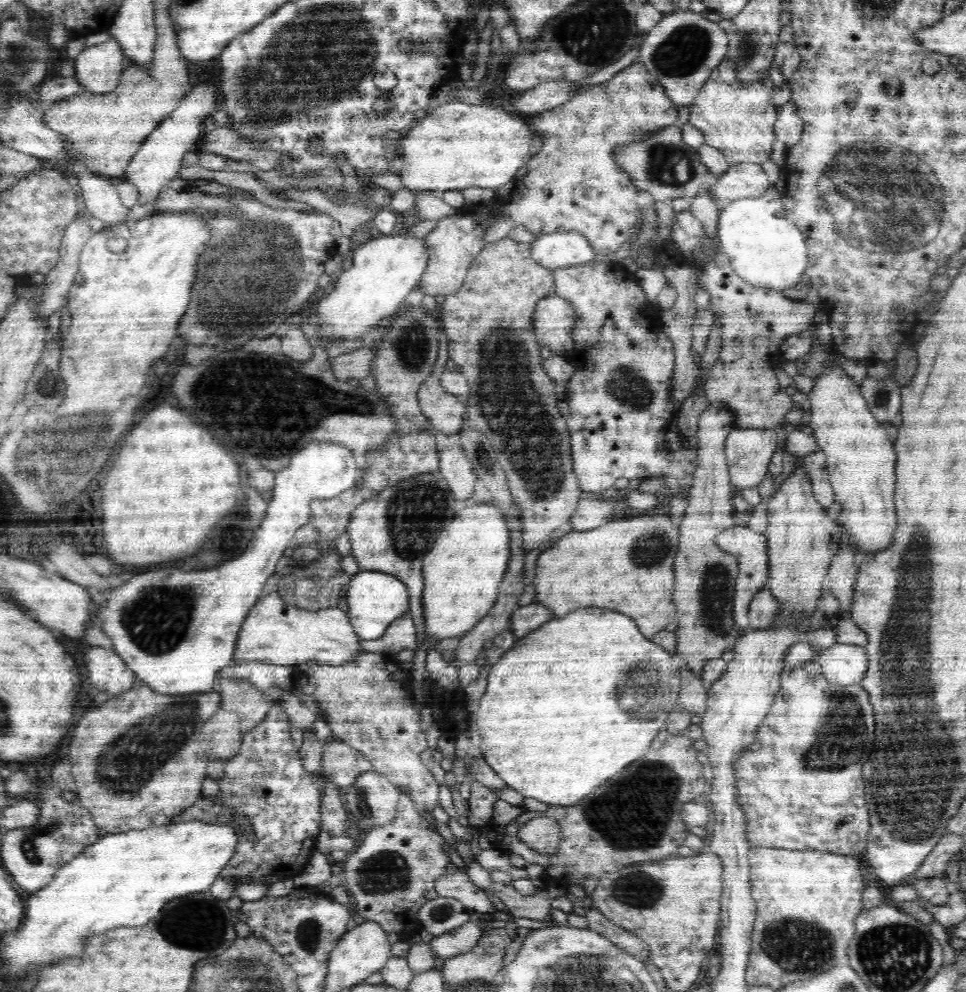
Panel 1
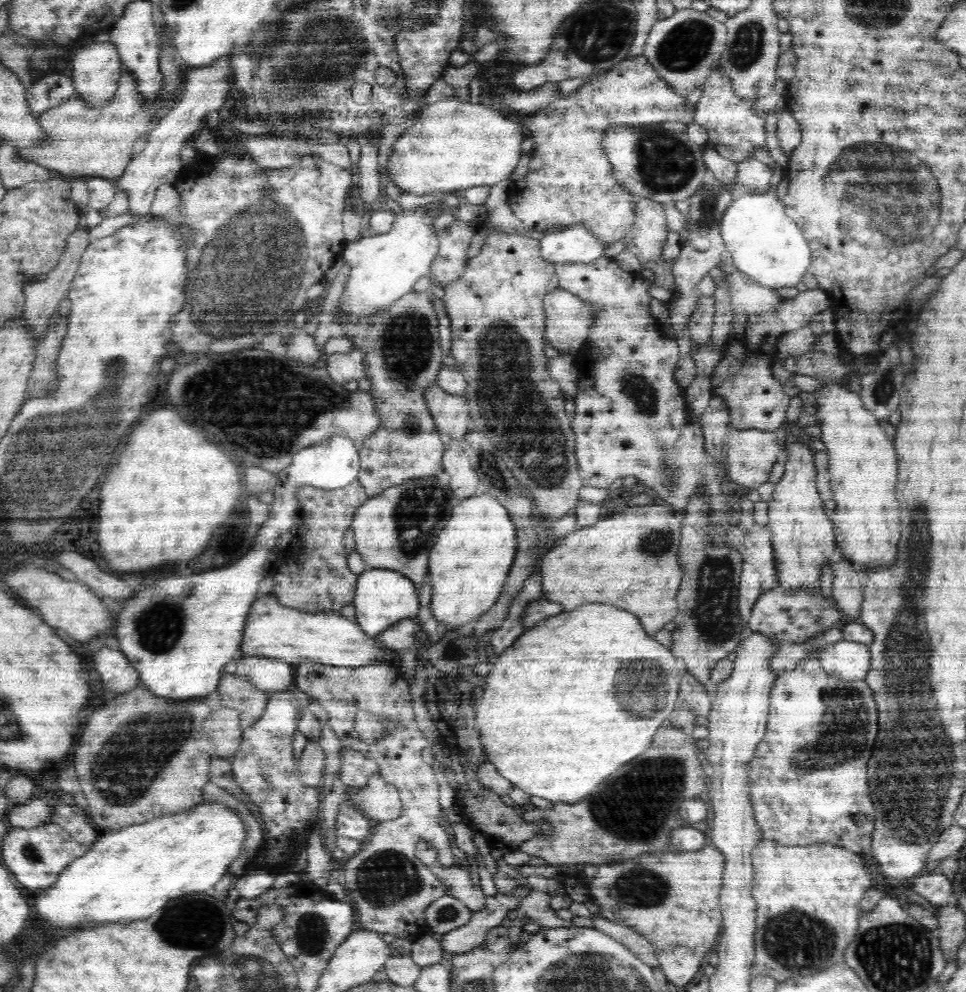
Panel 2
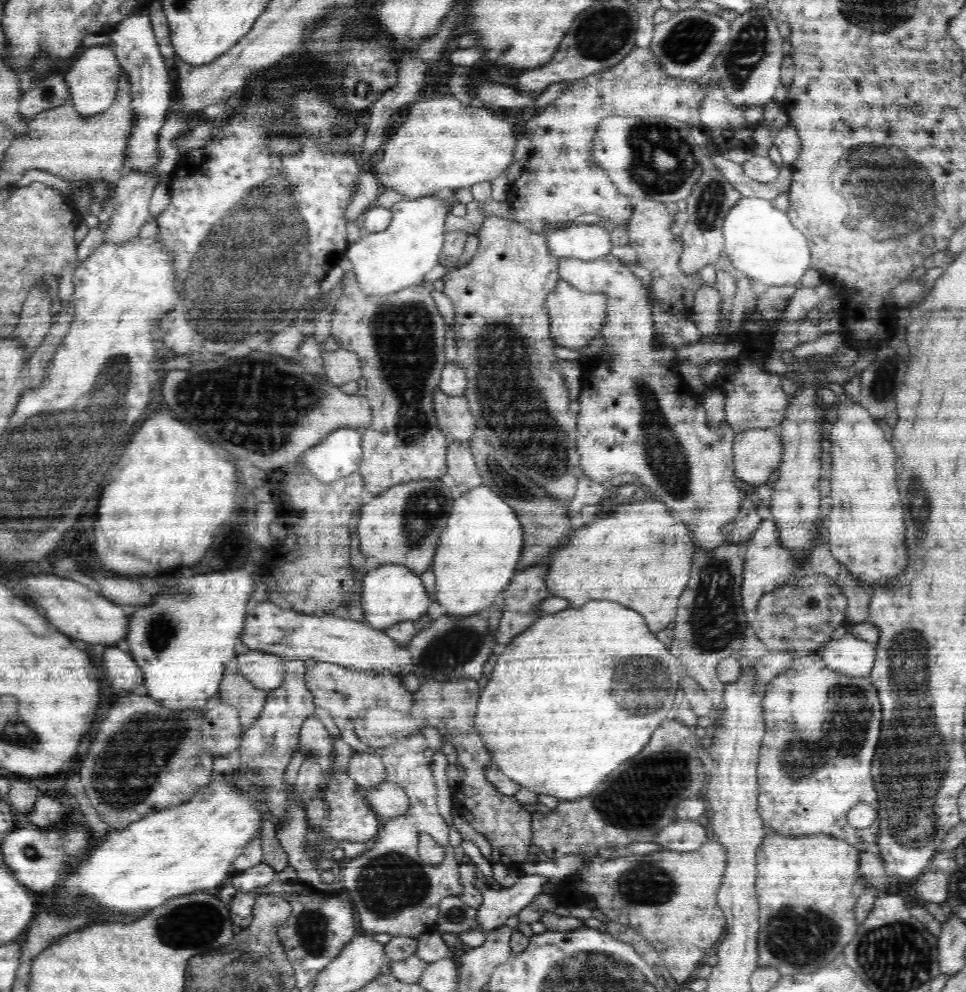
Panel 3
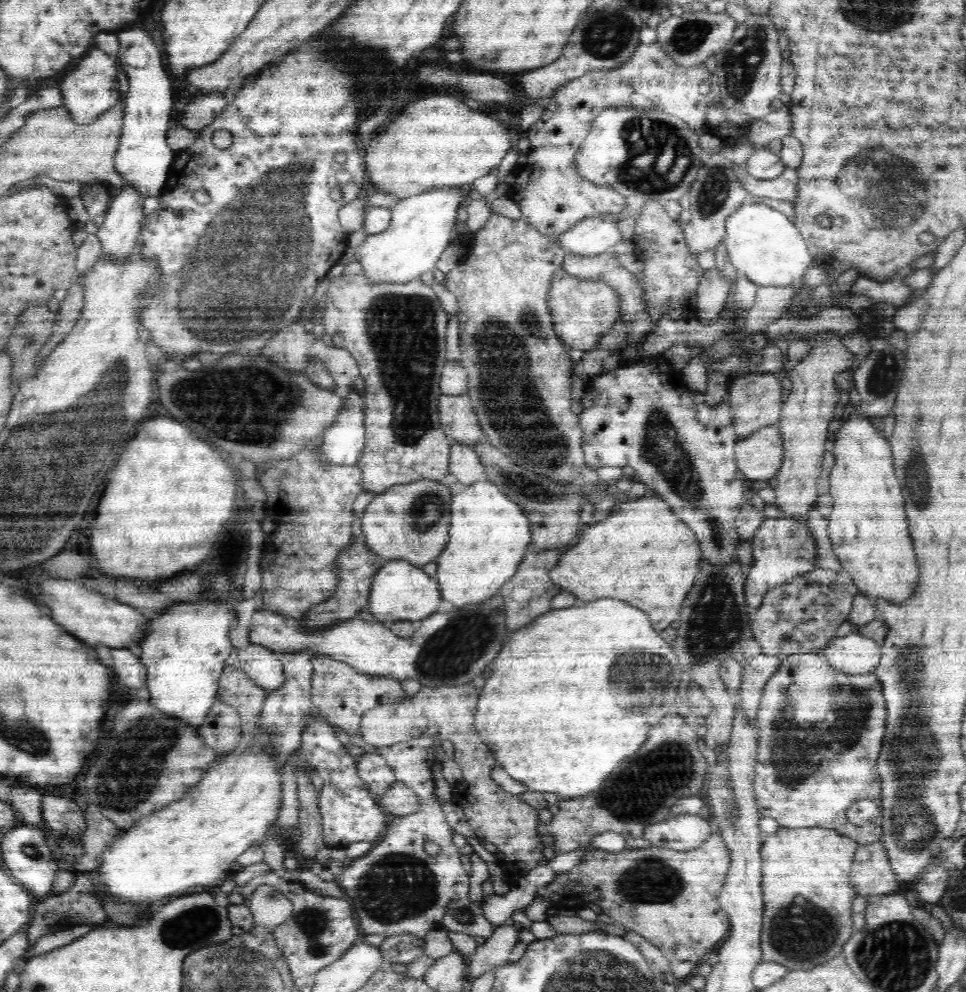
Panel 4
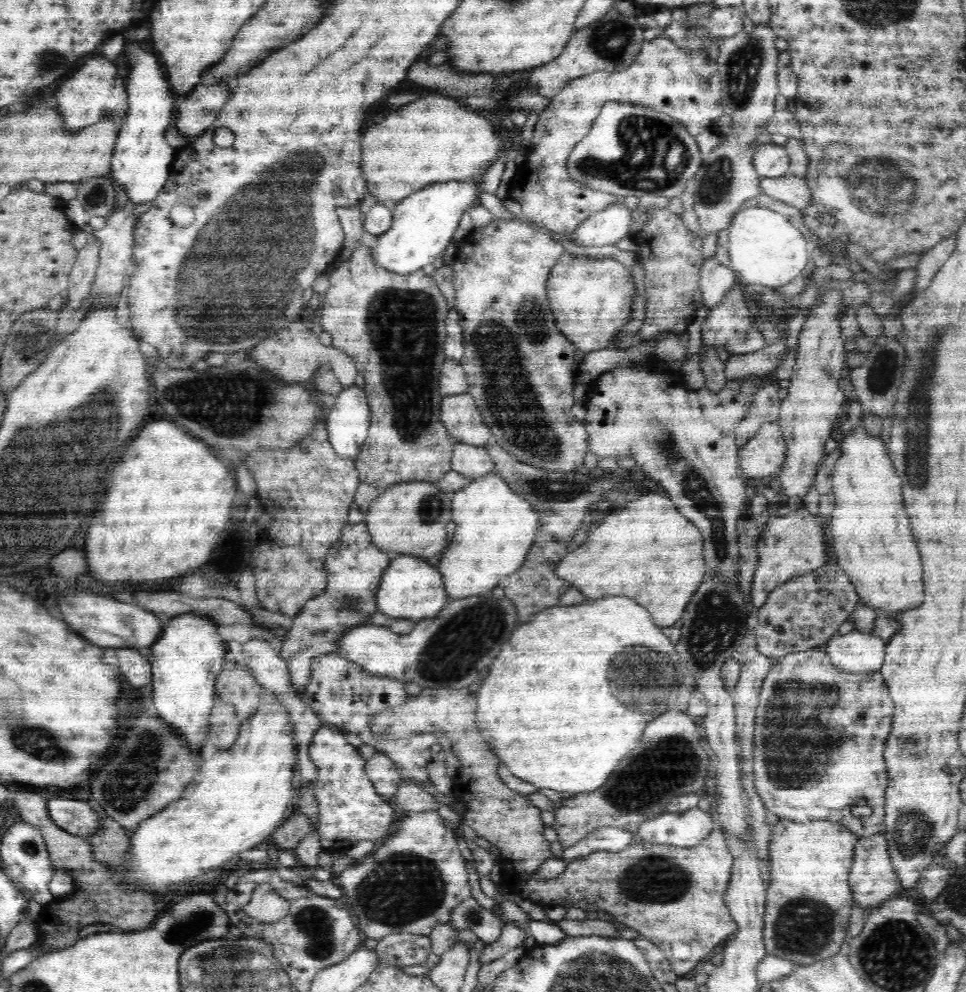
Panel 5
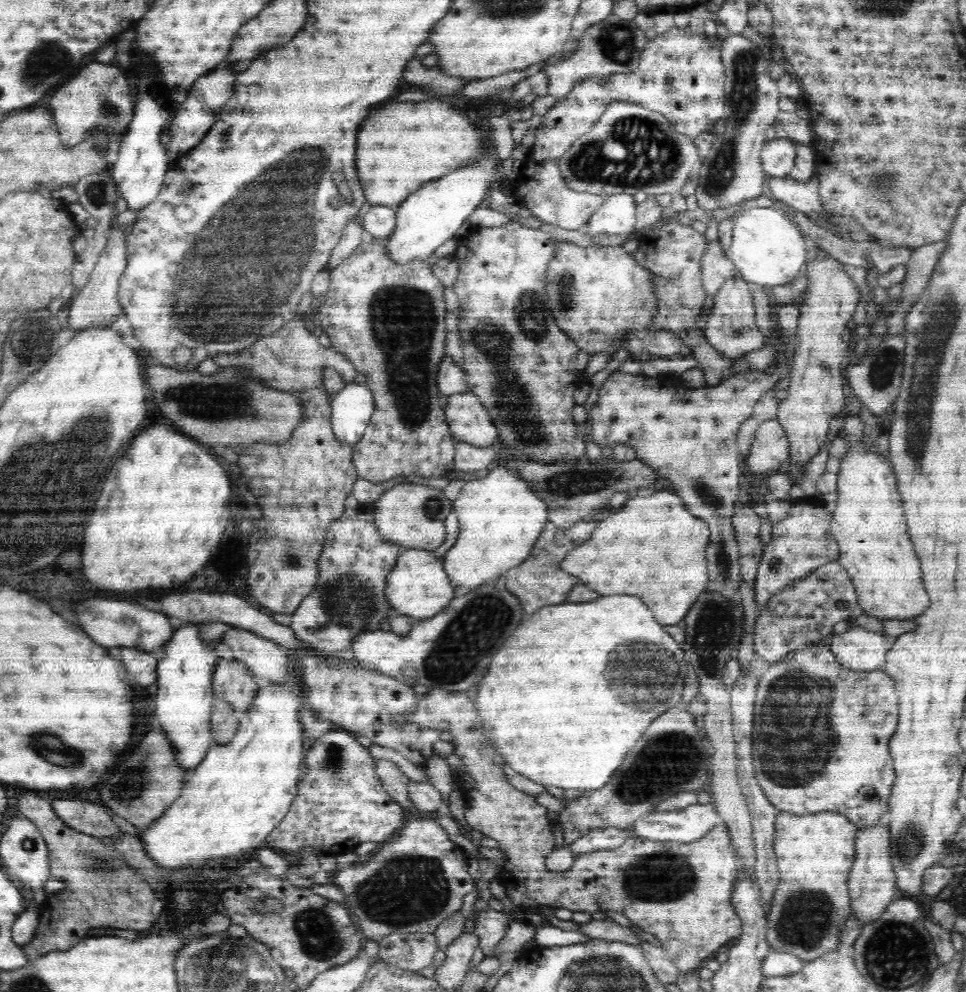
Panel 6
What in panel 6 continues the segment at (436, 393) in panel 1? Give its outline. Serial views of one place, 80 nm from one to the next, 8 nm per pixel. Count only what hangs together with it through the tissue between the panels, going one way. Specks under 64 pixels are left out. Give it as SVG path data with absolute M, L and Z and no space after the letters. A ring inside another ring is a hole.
M466 392L448 395L443 413L456 442L467 442L479 447L496 445L497 428L475 394Z

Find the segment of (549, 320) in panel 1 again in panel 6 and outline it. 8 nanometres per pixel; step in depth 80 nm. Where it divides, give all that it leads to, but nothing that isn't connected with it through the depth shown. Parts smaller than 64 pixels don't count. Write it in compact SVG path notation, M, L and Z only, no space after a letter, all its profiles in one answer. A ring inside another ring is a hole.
M557 241L556 245L558 245L557 254L548 262L545 284L547 303L556 324L579 346L580 350L590 355L606 352L613 356L619 348L626 347L630 352L630 359L642 362L652 358L680 357L680 350L685 347L681 336L651 326L656 308L654 285L651 281L653 274L646 267L637 265L632 254L628 253L622 245L600 248L579 247L565 241Z

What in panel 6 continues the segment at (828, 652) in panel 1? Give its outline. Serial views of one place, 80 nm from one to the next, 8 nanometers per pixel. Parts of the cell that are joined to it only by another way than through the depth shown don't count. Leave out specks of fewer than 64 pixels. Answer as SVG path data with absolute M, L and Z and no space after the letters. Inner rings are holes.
M850 625L846 632L832 634L827 643L844 668L872 671L884 666L886 653L894 644L894 638Z

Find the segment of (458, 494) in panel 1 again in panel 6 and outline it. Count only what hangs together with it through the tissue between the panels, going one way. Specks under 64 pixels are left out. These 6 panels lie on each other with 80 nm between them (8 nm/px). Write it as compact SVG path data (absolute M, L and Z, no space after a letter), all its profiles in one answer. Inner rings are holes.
M467 442L455 443L455 471L476 473L487 469L495 462L494 446L479 447Z

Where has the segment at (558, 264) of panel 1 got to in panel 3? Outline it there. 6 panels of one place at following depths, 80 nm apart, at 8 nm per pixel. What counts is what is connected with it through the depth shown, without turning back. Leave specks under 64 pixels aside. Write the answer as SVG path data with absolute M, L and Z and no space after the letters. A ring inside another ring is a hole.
M601 223L573 224L546 235L547 249L550 255L558 259L597 260L611 253L613 247L610 233L607 226Z

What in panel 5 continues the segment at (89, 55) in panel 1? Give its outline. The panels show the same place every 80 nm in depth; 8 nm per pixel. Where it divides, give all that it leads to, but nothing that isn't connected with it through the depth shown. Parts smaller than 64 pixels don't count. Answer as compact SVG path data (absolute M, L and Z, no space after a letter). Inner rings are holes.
M92 56L86 62L81 62L79 68L60 84L54 99L56 99L56 110L64 118L66 129L76 132L102 119L125 119L128 112L128 92L124 83L120 82L122 74L118 72L120 66L123 66L120 62L114 64L104 56Z

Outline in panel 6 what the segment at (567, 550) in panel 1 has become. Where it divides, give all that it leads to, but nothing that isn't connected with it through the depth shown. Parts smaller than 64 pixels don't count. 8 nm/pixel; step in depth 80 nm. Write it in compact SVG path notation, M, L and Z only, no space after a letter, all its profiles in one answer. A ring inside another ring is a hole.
M662 490L650 496L628 499L616 514L610 514L600 522L592 538L571 550L560 563L564 572L575 576L580 583L594 590L598 597L612 594L638 596L660 624L676 624L688 613L700 592L708 584L708 570L704 550L708 544L708 528L702 520L688 514L684 502L676 494Z

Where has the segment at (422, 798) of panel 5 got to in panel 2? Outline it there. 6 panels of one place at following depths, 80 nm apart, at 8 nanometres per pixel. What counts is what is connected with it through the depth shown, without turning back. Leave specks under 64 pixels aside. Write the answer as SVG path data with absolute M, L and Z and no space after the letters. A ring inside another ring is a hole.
M379 774L371 776L363 787L349 787L348 791L351 793L355 808L374 824L400 816L399 790L393 784L384 781Z

